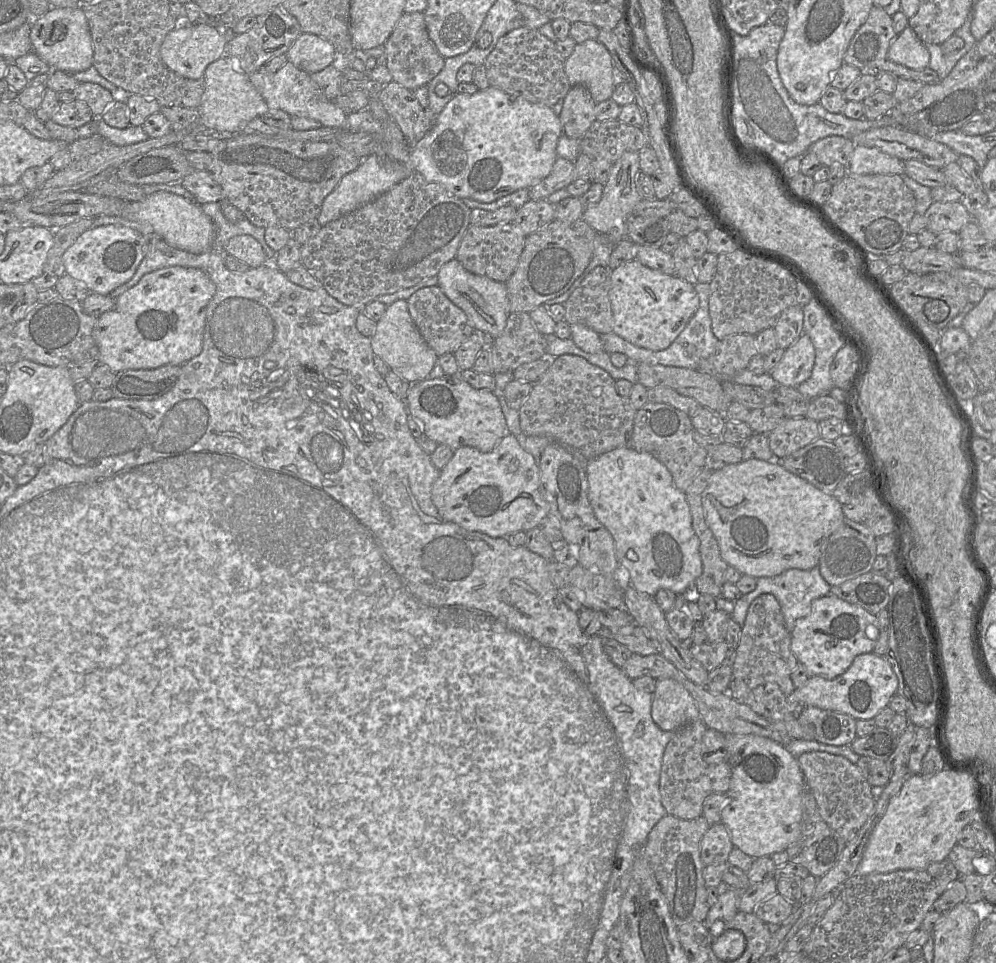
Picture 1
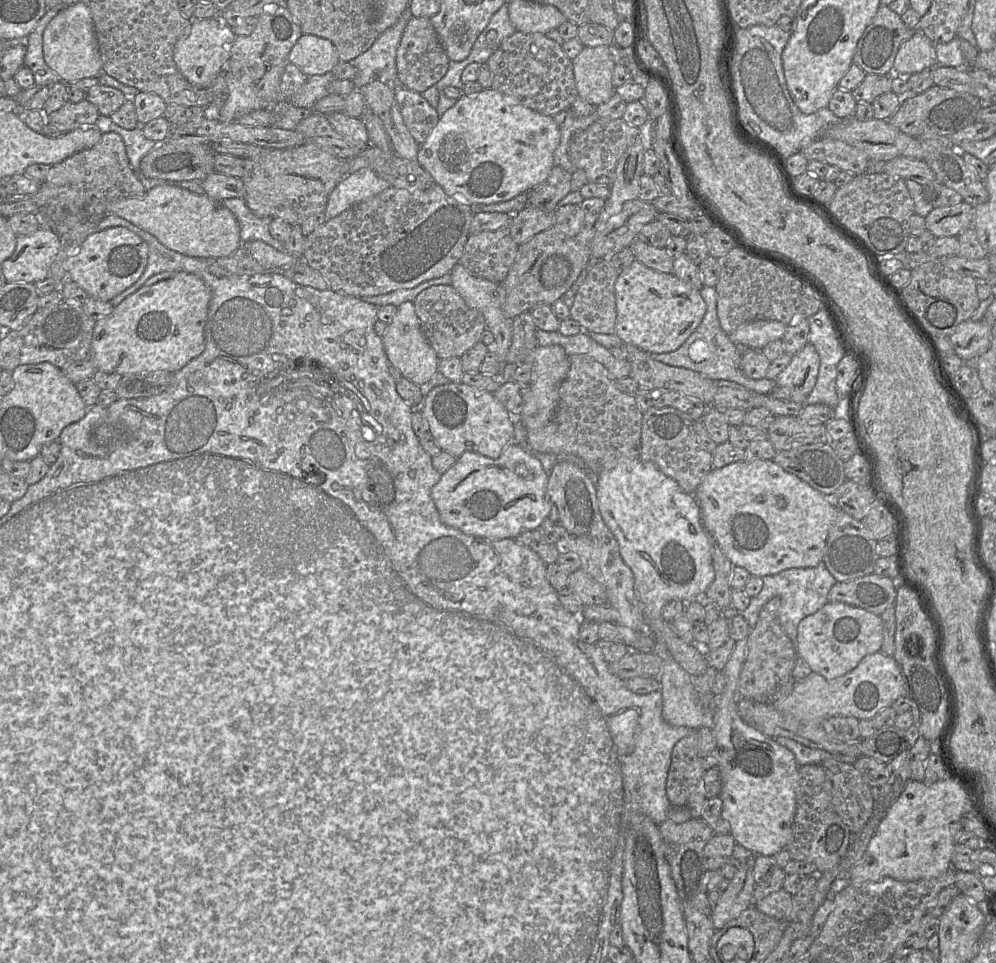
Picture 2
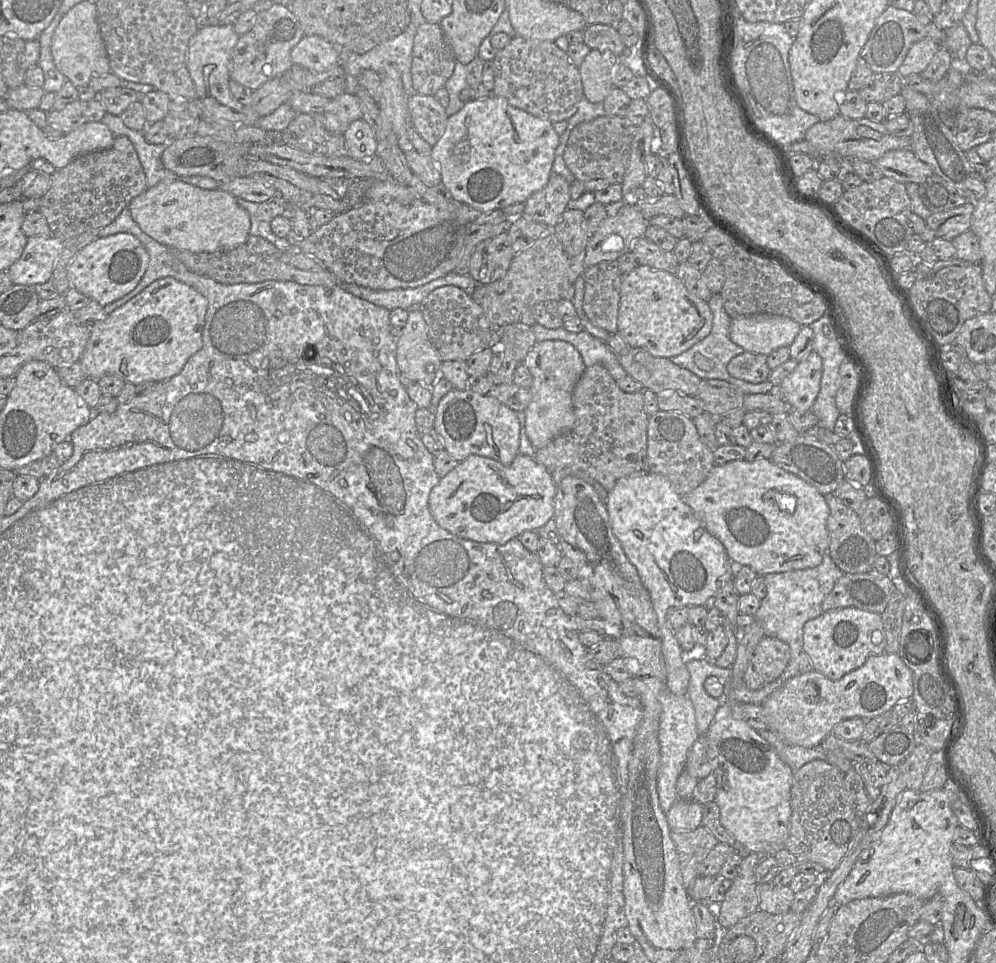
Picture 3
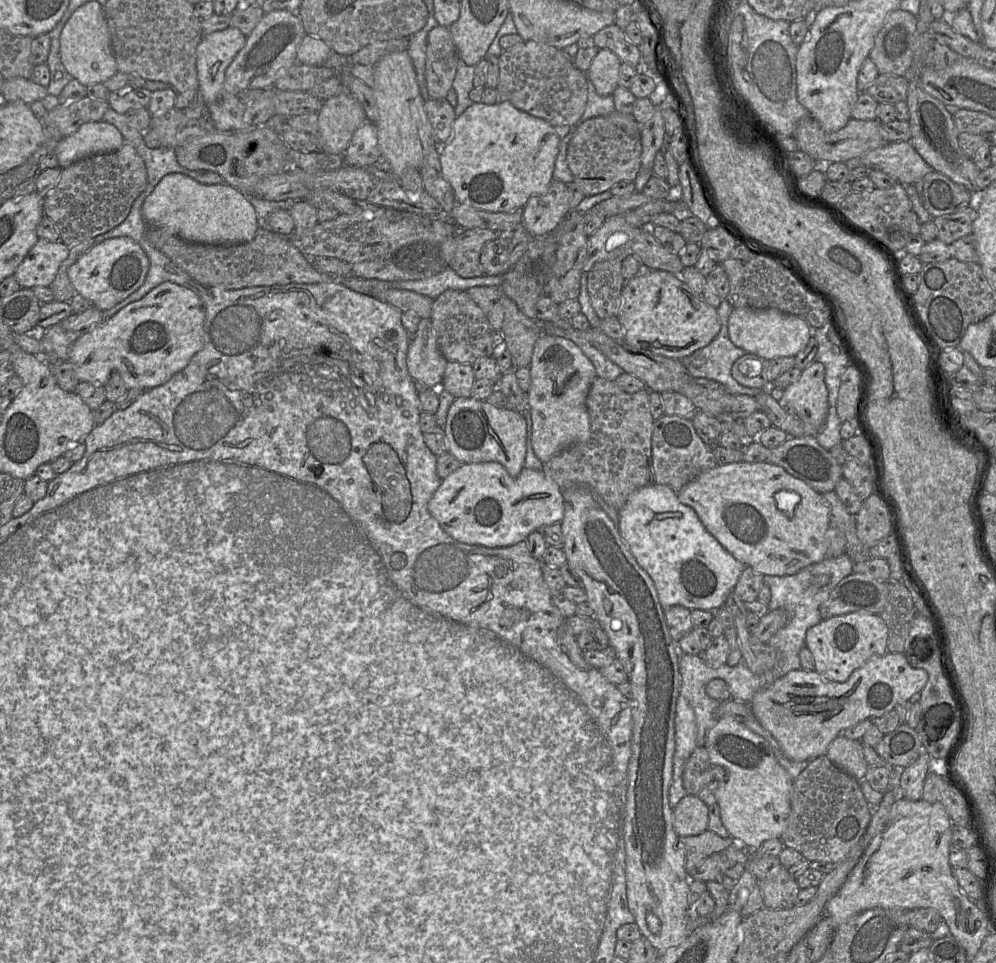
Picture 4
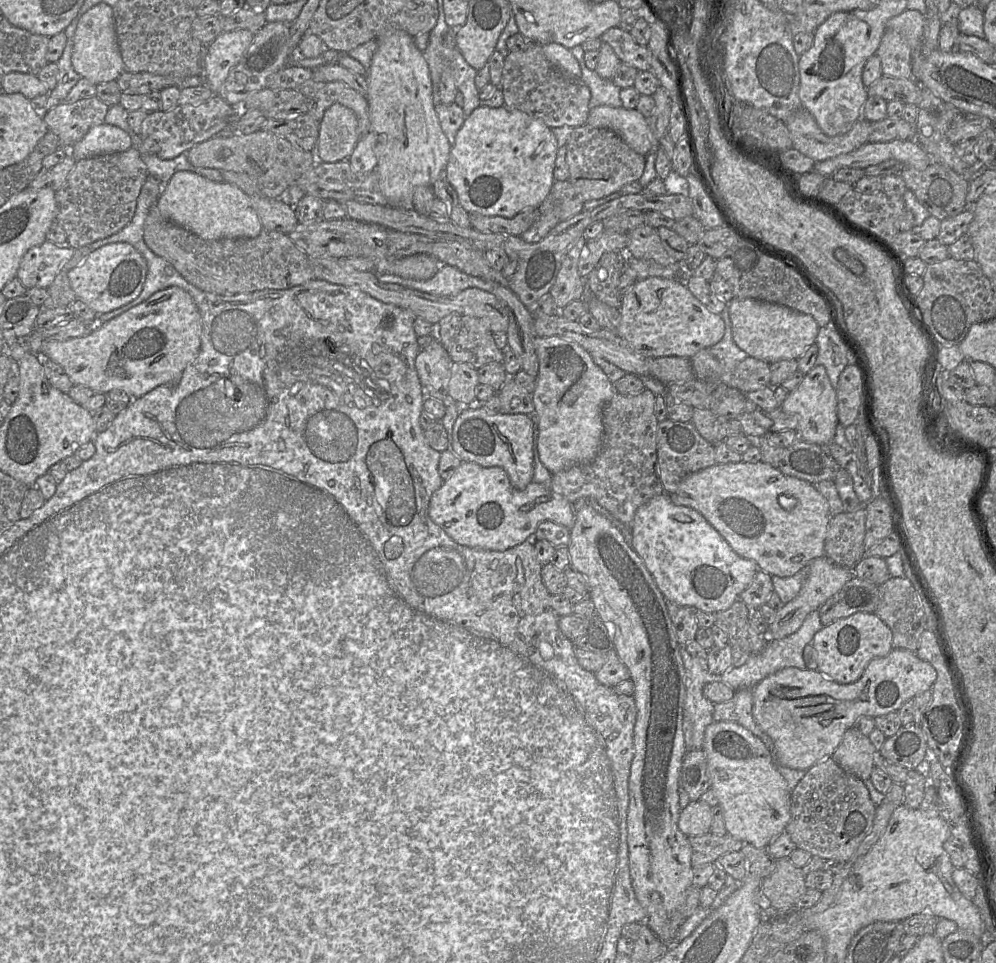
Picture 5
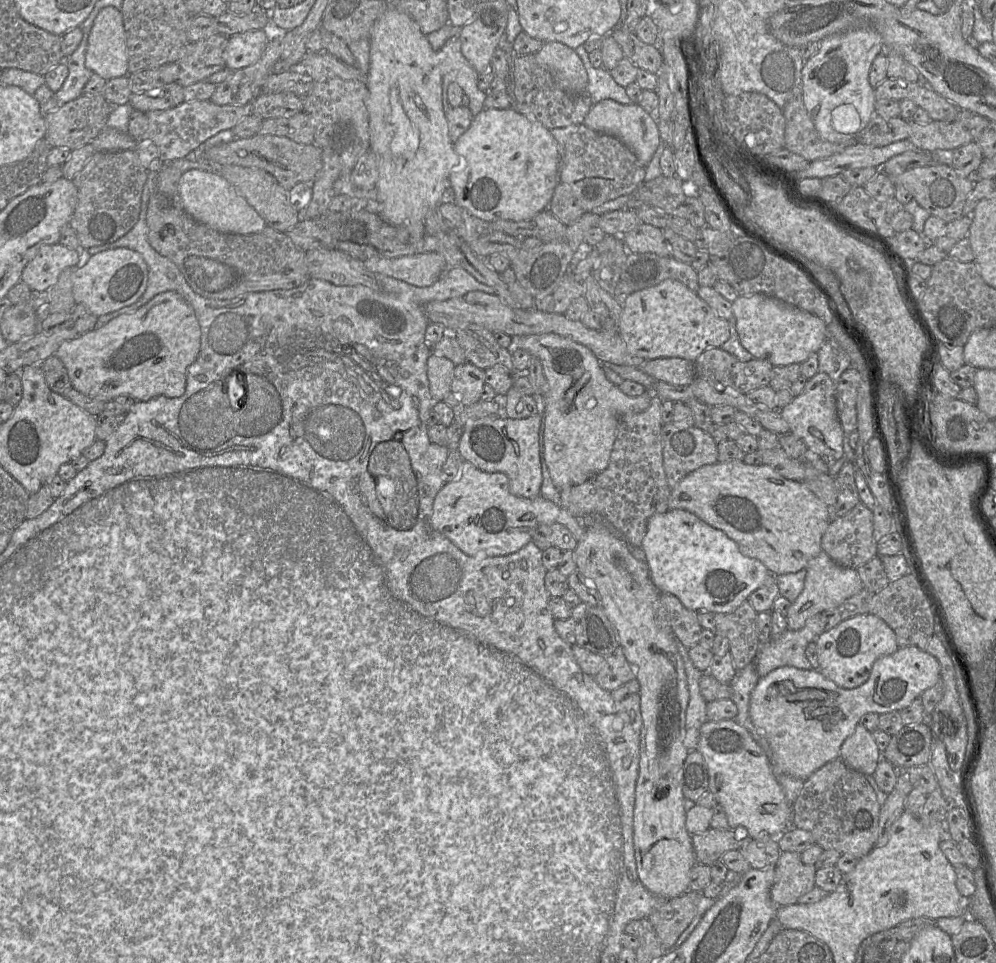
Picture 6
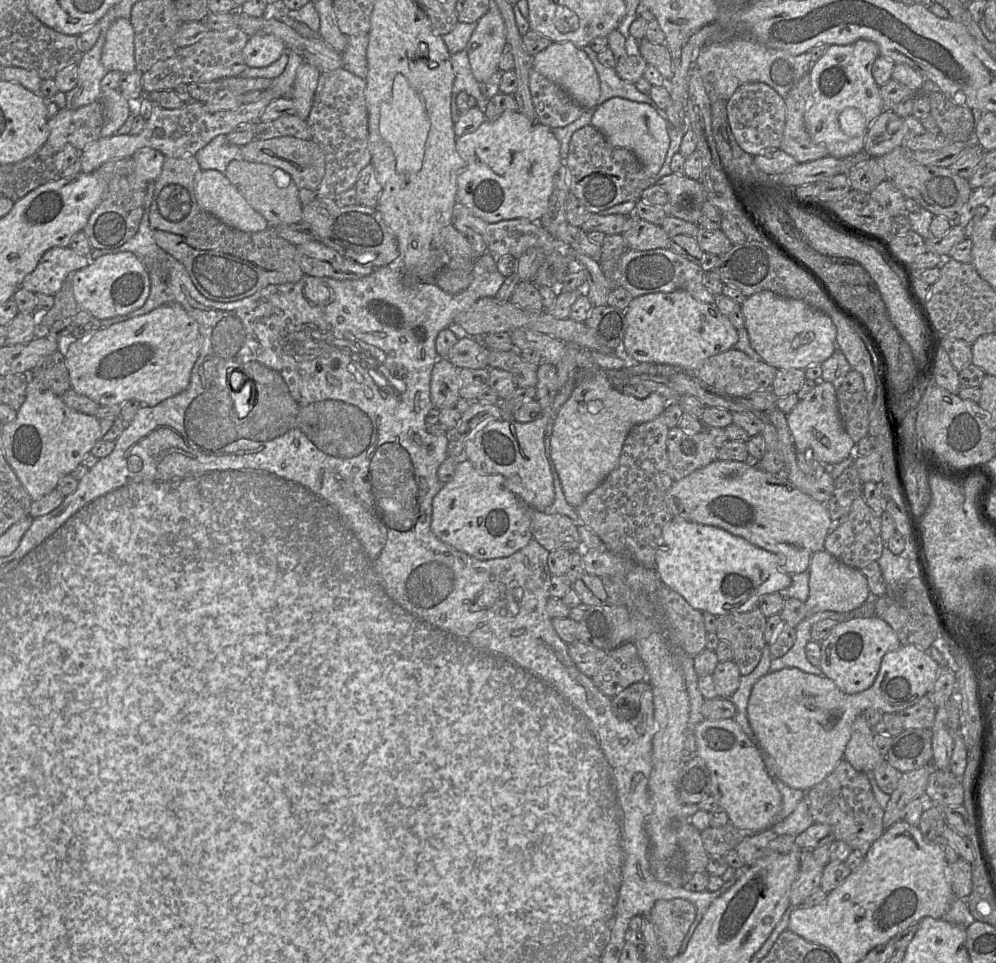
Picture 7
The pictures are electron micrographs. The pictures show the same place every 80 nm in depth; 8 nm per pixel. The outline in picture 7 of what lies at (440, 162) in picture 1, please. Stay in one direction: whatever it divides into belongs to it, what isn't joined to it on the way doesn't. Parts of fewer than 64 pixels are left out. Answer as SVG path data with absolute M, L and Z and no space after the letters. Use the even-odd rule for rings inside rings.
M505 111L494 121L484 121L475 132L457 138L456 149L466 162L465 170L457 178L457 202L463 204L475 216L481 218L487 223L497 223L500 221L512 219L527 219L530 222L539 222L541 217L548 209L550 196L553 190L553 178L561 165L559 142L552 133L551 128L540 122L531 121L529 118L518 111Z

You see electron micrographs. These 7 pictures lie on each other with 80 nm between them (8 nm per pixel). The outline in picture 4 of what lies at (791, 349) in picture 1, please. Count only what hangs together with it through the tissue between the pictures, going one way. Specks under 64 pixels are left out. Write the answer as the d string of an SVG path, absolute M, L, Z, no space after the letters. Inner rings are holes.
M813 361L802 370L798 381L784 389L779 403L793 408L805 424L805 435L815 436L823 426L828 412L828 390L823 363Z

